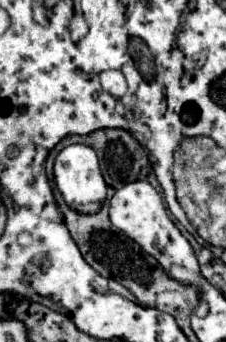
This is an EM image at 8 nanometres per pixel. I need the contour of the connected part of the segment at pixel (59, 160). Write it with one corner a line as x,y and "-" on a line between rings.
70,144
64,150
60,150
54,162
54,182
62,192
66,204
74,210
88,204
102,204
106,200
106,182
102,180
96,152
92,148
86,148
84,144

